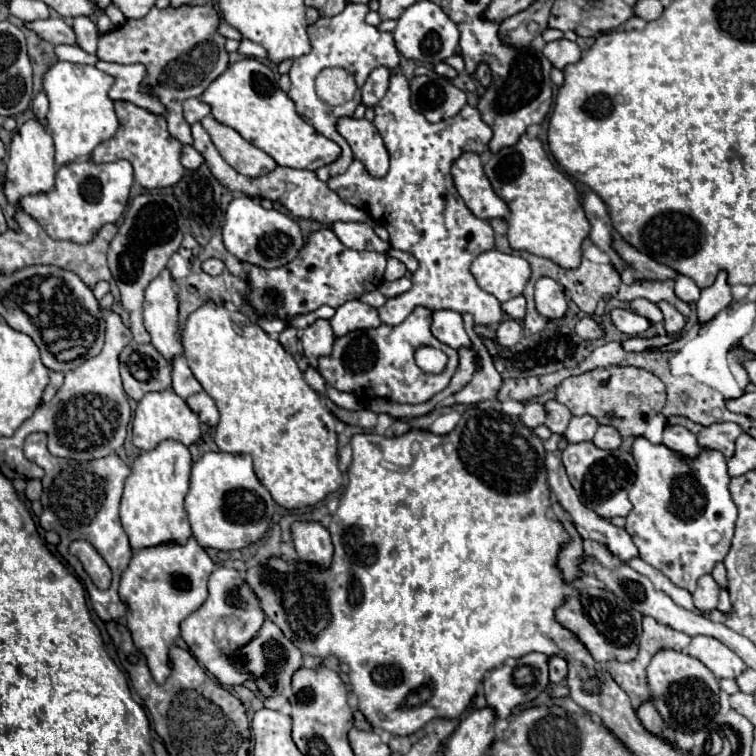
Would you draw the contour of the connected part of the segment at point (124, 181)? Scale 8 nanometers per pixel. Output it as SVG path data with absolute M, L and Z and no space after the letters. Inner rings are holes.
M77 161L59 167L55 189L51 193L27 195L19 207L39 221L51 239L73 243L89 243L105 223L115 223L127 207L133 183L133 167L127 161L95 165L93 161Z

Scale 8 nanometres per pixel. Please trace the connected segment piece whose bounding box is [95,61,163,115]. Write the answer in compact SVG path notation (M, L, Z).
M97 61L95 63L97 69L101 69L103 73L111 75L115 79L113 87L109 89L109 97L111 99L123 99L123 101L131 101L137 107L143 107L151 113L163 115L163 105L159 103L159 99L155 99L155 95L151 93L143 93L141 91L141 79L145 75L145 67L139 63L133 65L121 65L121 63L109 63L109 61Z

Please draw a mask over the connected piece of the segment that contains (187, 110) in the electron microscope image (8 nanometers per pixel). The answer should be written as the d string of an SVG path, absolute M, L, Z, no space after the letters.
M187 99L183 103L183 117L189 125L201 121L205 115L209 115L211 107L207 107L207 103L203 103L201 99Z

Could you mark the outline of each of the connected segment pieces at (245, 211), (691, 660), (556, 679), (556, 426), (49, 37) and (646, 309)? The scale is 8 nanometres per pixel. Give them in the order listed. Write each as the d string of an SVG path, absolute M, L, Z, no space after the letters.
M235 195L225 213L223 243L225 243L225 249L233 253L239 261L247 261L263 269L275 269L295 259L299 247L303 247L305 241L299 225L291 217L275 209L265 209L261 203L253 201L251 197Z
M673 649L659 651L647 667L647 683L651 689L651 701L661 713L663 721L683 733L695 733L709 725L719 711L719 681L717 677L695 657Z
M551 657L551 663L549 663L549 679L551 683L563 683L567 677L567 663L563 657Z
M547 401L545 405L545 413L547 413L547 417L545 417L545 427L551 431L551 433L559 433L559 435L563 435L563 431L567 429L567 423L569 423L569 419L571 419L571 411L567 411L567 407L563 407L561 403L557 403L557 401Z
M51 17L49 19L37 19L37 21L25 23L25 27L53 45L61 45L61 43L77 45L73 29L69 25L65 25L61 19L51 19Z
M633 299L633 301L631 301L631 311L635 311L635 313L639 313L641 317L649 319L649 323L659 323L659 321L663 321L661 309L659 309L655 303L651 303L649 299Z

